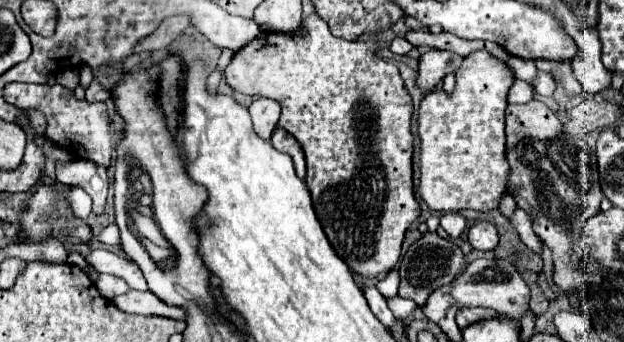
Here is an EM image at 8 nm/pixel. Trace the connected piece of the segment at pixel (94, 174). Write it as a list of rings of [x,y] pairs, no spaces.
[[[81,159],[69,161],[57,167],[57,181],[67,183],[71,187],[81,187],[83,191],[91,195],[93,211],[95,213],[103,211],[107,189],[109,189],[109,177],[105,167],[97,167],[95,163],[81,161]]]

